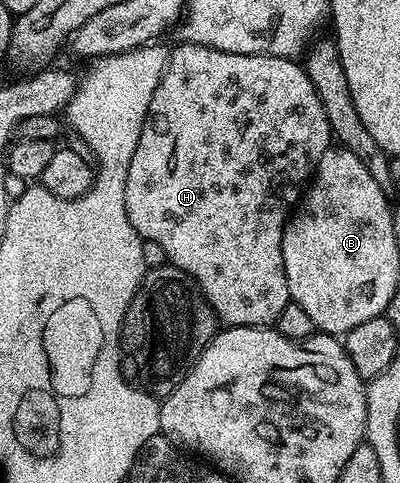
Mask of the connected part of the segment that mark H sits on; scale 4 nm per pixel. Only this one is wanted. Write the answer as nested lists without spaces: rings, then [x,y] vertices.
[[[179,43],[176,46],[176,49],[170,50],[161,83],[157,83],[157,91],[153,91],[153,99],[149,99],[149,111],[141,139],[137,139],[137,151],[133,151],[133,163],[129,163],[129,179],[125,179],[125,211],[129,215],[129,223],[133,223],[137,235],[144,242],[151,244],[152,241],[155,244],[167,256],[164,258],[170,264],[194,277],[199,290],[213,307],[216,318],[224,326],[240,325],[258,329],[274,326],[281,311],[285,311],[287,302],[291,300],[289,283],[285,279],[285,259],[281,255],[283,228],[287,225],[288,217],[292,216],[309,178],[314,174],[321,155],[325,155],[325,151],[333,145],[329,119],[325,119],[325,107],[321,107],[321,99],[306,68],[298,60],[290,57],[237,55],[204,45]]]

